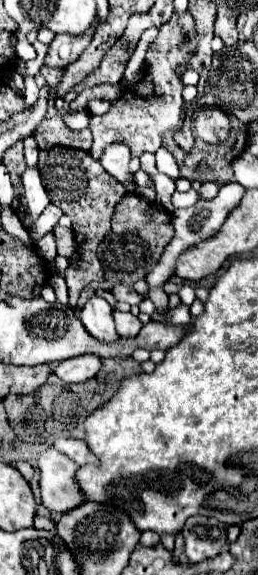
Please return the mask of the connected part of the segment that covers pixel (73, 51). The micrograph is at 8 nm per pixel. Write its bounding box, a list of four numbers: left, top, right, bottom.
[46,26,96,68]

